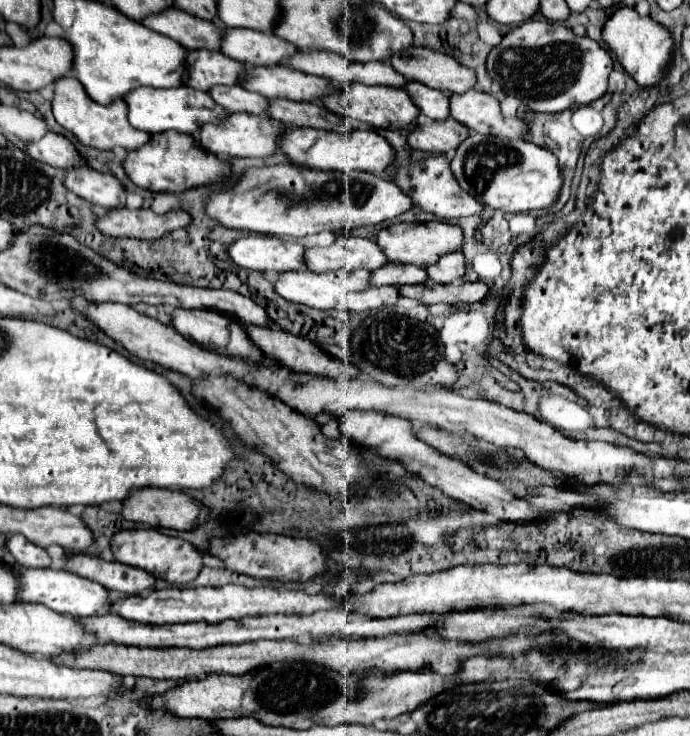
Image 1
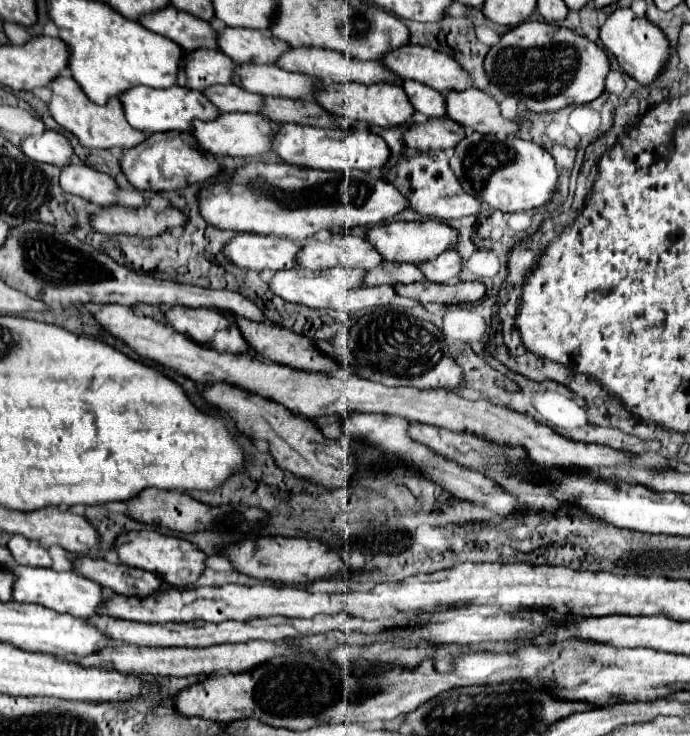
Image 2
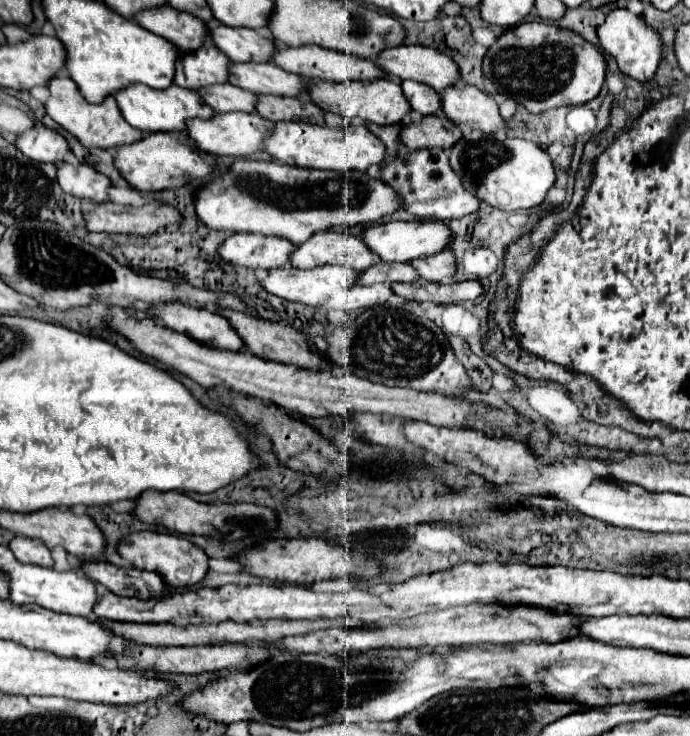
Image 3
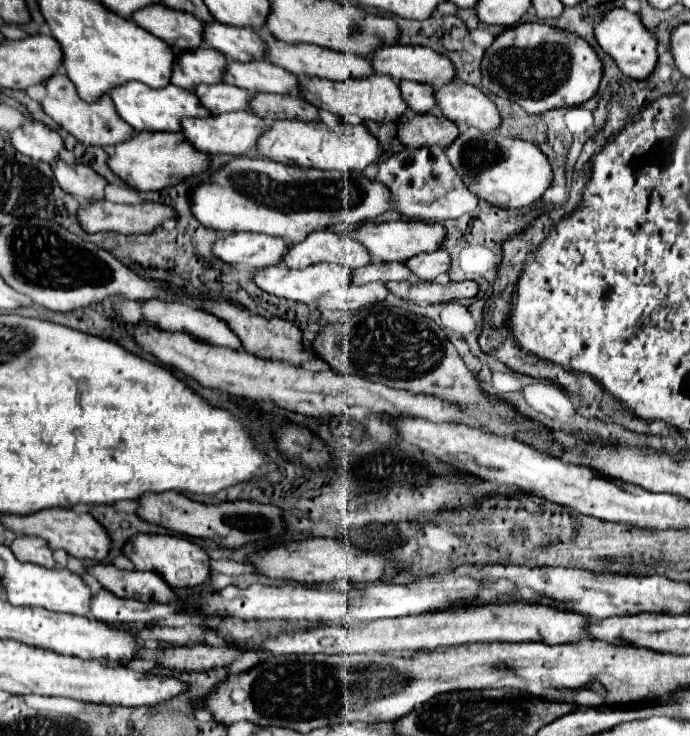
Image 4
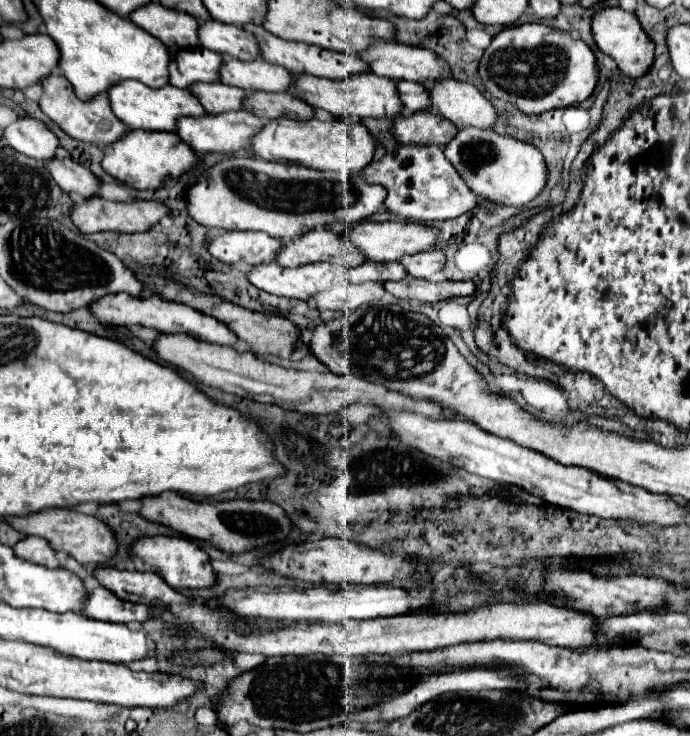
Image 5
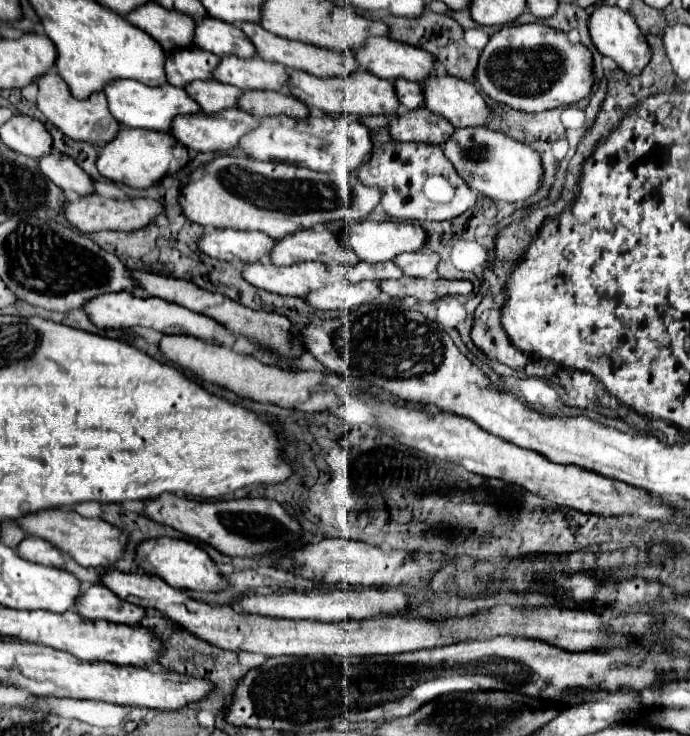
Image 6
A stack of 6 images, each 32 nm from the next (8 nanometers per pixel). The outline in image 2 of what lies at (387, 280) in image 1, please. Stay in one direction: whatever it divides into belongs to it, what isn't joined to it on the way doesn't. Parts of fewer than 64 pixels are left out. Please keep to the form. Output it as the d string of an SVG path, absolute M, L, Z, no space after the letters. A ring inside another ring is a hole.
M382 262L378 268L366 274L366 286L380 286L380 284L412 284L424 280L424 274L414 264L396 264L396 262Z

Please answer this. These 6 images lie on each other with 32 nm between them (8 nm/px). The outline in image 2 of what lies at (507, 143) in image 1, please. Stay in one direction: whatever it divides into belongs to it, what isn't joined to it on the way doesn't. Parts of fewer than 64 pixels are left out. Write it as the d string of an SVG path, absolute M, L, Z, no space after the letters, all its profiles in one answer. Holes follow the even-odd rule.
M478 132L468 134L456 146L450 168L460 180L464 192L502 212L540 208L550 202L558 186L558 170L552 154L538 144L520 138L502 138Z

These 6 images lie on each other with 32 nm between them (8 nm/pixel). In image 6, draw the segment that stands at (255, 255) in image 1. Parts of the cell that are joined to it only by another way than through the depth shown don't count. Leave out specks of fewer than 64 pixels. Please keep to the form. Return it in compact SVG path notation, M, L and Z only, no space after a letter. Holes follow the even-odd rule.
M206 230L200 238L200 250L224 262L268 260L268 248L276 240L264 232L242 230Z

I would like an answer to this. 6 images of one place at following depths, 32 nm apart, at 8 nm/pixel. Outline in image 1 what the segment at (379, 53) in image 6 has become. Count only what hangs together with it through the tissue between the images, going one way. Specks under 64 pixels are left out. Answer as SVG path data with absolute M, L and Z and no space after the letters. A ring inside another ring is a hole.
M410 48L388 60L402 76L424 82L446 94L464 94L476 86L476 72L464 68L452 56L428 48Z

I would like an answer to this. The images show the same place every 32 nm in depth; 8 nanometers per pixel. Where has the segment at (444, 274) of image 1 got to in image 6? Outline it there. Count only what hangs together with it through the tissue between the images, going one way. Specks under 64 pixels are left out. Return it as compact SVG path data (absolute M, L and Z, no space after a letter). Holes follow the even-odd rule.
M418 250L418 252L410 252L410 254L400 254L394 262L404 270L406 276L428 278L436 272L440 254L430 252L430 250Z

